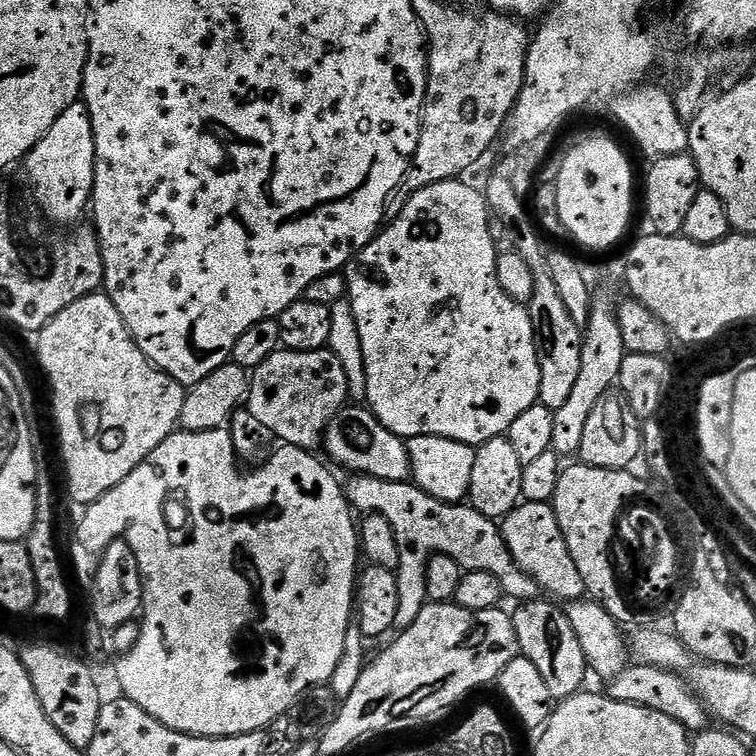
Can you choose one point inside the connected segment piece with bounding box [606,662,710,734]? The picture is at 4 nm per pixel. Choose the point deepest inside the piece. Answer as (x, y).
(639, 684)

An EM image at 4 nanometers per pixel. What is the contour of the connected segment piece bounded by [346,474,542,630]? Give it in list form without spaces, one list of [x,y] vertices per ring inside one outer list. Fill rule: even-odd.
[[[356,474],[352,480],[346,484],[346,495],[348,503],[357,513],[380,515],[393,528],[394,538],[397,539],[398,562],[395,568],[396,581],[398,582],[398,615],[394,618],[394,629],[403,630],[409,628],[418,618],[418,614],[424,608],[428,595],[426,594],[426,566],[428,559],[434,555],[449,556],[460,563],[464,572],[485,572],[494,578],[498,578],[501,593],[508,596],[512,602],[523,602],[537,599],[541,595],[542,589],[534,578],[530,578],[525,572],[521,572],[516,559],[510,554],[510,550],[504,541],[504,533],[501,525],[495,520],[486,518],[478,514],[467,503],[447,504],[430,494],[426,494],[415,484],[405,482],[402,484],[391,484],[382,478]]]

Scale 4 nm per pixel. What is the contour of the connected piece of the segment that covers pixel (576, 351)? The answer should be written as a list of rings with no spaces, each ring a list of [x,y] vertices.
[[[527,256],[528,265],[534,274],[534,294],[526,305],[530,314],[530,322],[534,326],[536,353],[538,354],[538,370],[540,371],[539,404],[550,411],[562,410],[562,406],[570,399],[574,391],[574,382],[578,382],[578,370],[582,370],[582,329],[570,318],[566,310],[566,302],[558,295],[558,286],[554,286],[554,278],[550,274],[547,263],[542,256]]]

